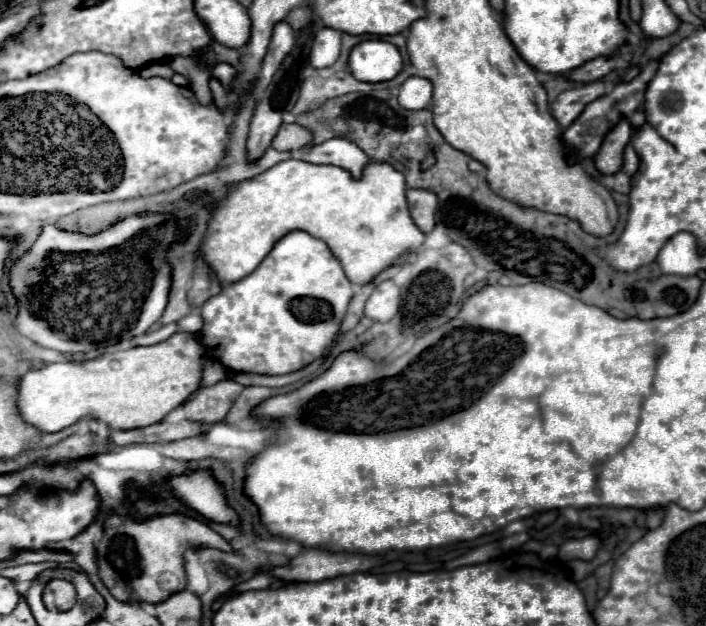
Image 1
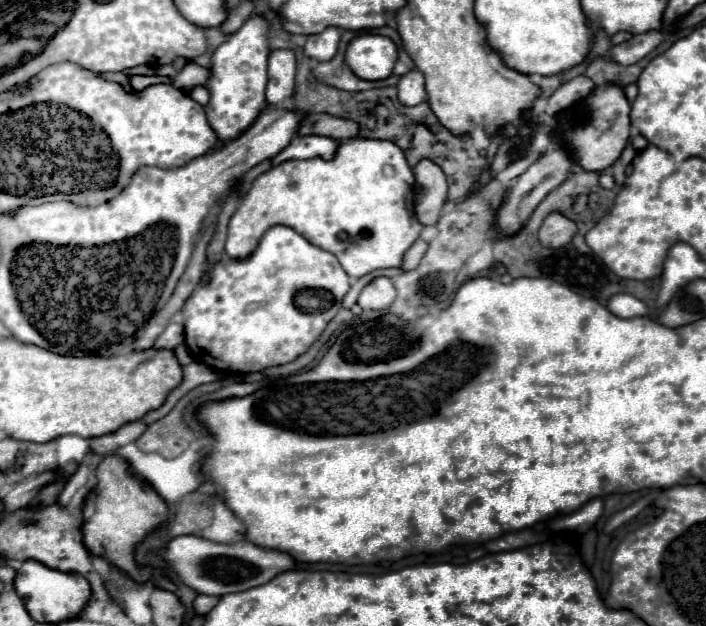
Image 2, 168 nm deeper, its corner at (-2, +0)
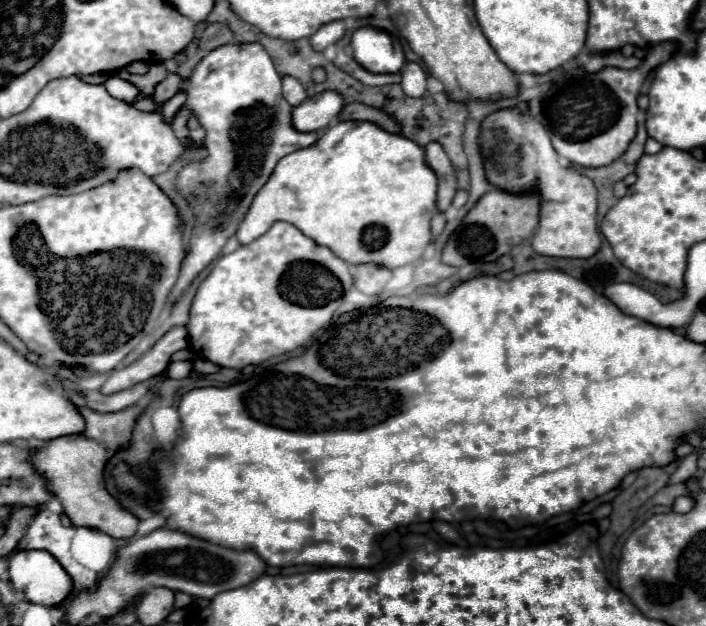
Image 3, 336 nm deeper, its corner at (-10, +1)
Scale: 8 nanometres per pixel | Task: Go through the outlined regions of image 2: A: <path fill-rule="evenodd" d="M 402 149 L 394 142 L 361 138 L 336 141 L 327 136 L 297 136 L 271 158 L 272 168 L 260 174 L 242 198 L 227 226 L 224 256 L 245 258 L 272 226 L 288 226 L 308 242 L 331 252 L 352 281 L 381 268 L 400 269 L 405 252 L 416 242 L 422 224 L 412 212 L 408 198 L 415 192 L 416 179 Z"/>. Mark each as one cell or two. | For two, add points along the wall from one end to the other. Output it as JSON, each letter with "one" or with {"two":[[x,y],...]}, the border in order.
{"A":{"two":[[338,141],[335,152],[328,159],[318,156],[294,158],[281,161],[272,167]]}}

